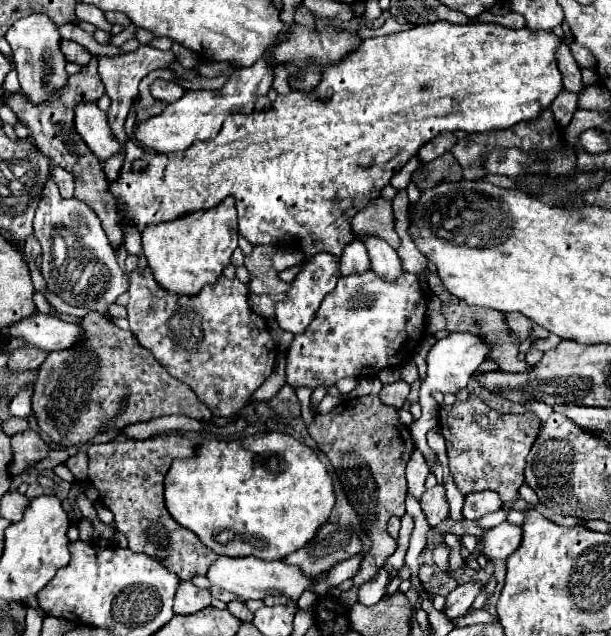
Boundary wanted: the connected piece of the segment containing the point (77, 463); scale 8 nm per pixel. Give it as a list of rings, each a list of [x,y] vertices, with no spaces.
[[[78,451],[76,455],[72,455],[66,463],[64,463],[70,471],[72,471],[72,475],[76,477],[76,479],[86,479],[86,469],[88,469],[88,457],[86,457],[86,453],[84,451]]]

